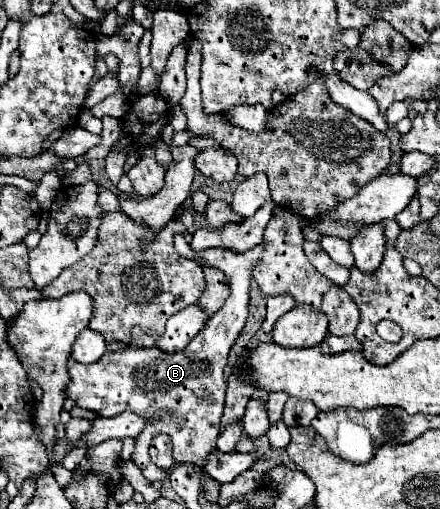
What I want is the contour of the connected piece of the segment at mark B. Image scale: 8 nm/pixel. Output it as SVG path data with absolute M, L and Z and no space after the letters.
M175 235L175 251L185 259L195 259L203 265L217 267L225 273L231 293L225 305L207 321L201 333L177 353L161 351L159 347L135 349L125 347L121 351L107 351L97 363L85 365L69 357L69 383L65 389L67 399L75 401L77 407L95 411L101 417L119 415L123 411L133 411L141 417L147 417L145 431L135 439L133 461L147 477L147 481L165 481L169 471L157 467L149 457L149 443L155 435L167 433L172 439L173 459L177 465L193 463L203 467L205 457L215 449L219 437L219 421L223 415L225 403L225 379L223 371L227 365L229 349L239 337L247 313L249 313L249 285L253 279L253 269L263 257L265 245L257 245L247 253L233 253L225 249L201 249L193 251L183 235Z

